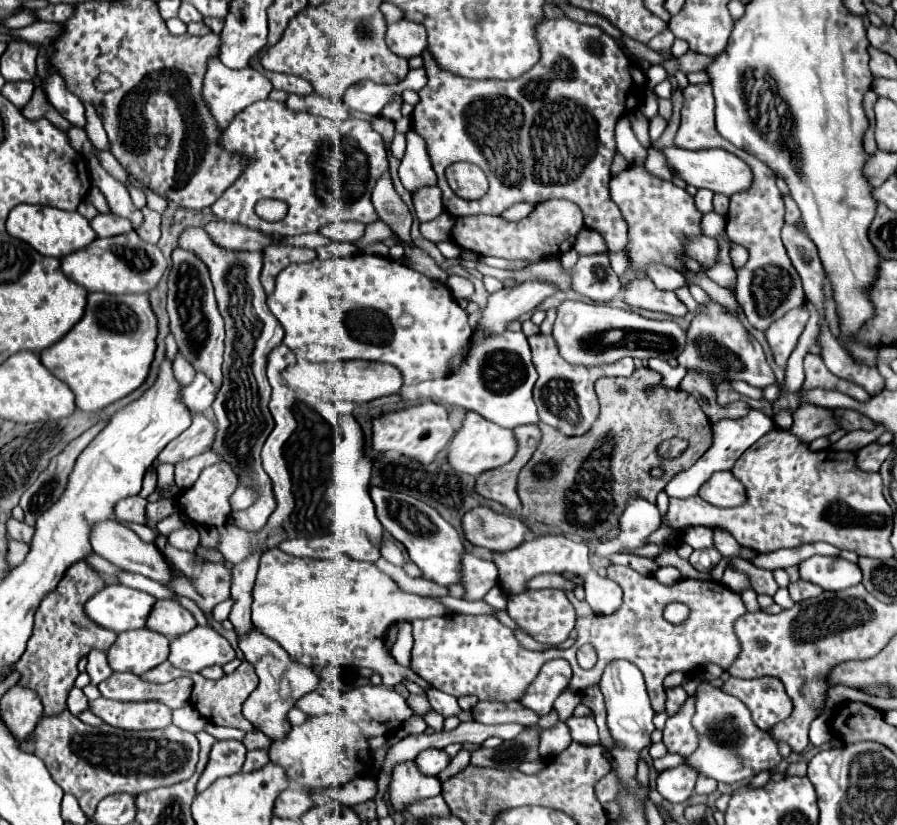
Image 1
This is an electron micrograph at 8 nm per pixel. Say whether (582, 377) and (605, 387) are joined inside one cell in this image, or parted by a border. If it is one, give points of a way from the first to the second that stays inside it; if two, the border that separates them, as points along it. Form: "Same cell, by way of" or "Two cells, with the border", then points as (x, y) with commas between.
Two cells, with the border (580, 436), (586, 434), (593, 427), (600, 412), (600, 404), (594, 389), (595, 382), (602, 377), (629, 377), (638, 365)

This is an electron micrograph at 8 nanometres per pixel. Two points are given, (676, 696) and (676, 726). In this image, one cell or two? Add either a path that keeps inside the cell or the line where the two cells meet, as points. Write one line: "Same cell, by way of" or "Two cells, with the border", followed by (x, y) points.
Two cells, with the border (668, 716), (674, 716), (679, 711), (679, 708), (683, 705), (683, 702), (685, 702), (685, 700), (688, 698), (688, 695)

